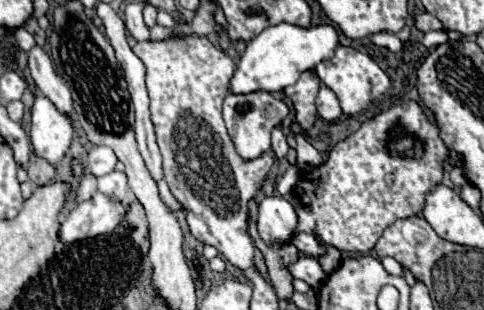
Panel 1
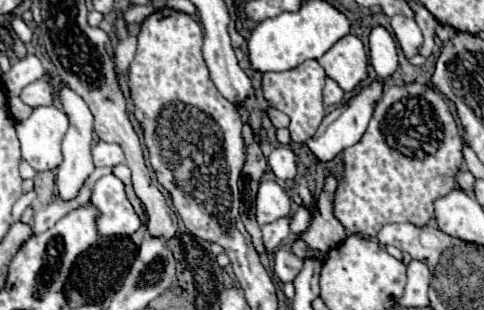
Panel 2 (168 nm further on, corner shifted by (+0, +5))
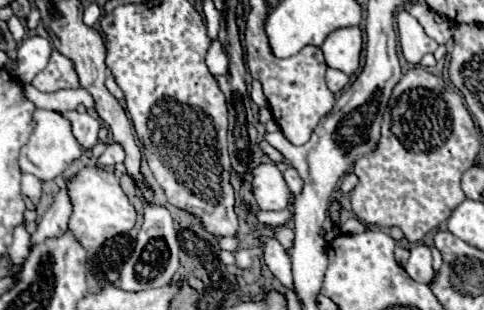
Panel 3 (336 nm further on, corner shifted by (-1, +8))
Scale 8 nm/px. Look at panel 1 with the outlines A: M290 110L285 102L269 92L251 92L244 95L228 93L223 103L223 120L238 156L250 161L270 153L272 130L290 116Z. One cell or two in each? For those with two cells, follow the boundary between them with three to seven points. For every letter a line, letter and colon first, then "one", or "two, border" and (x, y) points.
A: one

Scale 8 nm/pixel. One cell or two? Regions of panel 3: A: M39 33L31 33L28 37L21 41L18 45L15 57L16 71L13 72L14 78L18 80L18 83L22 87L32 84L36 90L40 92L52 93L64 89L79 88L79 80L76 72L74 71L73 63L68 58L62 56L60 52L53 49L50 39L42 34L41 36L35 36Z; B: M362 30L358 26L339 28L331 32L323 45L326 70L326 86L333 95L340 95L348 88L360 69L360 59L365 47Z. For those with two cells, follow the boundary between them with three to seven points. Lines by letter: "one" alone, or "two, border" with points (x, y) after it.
A: two, border (53, 49), (49, 54), (48, 62), (30, 81), (31, 83)
B: two, border (328, 68), (340, 69), (351, 79)

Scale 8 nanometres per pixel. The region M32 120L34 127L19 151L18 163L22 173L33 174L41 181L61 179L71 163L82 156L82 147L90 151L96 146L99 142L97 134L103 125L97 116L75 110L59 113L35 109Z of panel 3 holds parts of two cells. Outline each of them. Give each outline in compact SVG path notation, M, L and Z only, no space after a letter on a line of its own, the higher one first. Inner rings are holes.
M35 109L32 120L32 132L19 151L19 167L22 173L33 174L41 181L59 180L71 163L82 156L82 147L73 134L71 122L62 113L42 109Z
M75 110L64 112L62 116L65 116L71 122L73 134L79 145L87 151L92 150L99 142L97 134L99 134L99 128L103 125L101 119Z

